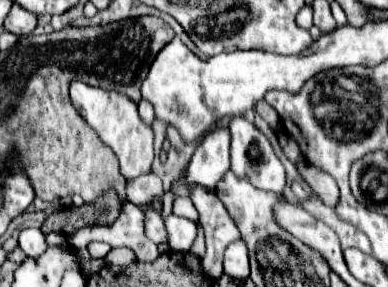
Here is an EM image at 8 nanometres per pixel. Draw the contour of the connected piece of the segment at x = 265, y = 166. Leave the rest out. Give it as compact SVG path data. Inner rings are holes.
M243 116L233 118L231 126L231 172L239 178L247 178L253 186L261 188L261 190L269 190L273 194L283 196L283 188L285 188L285 168L279 162L279 158L275 156L269 140L265 138L265 134L261 134L253 122L247 122Z

